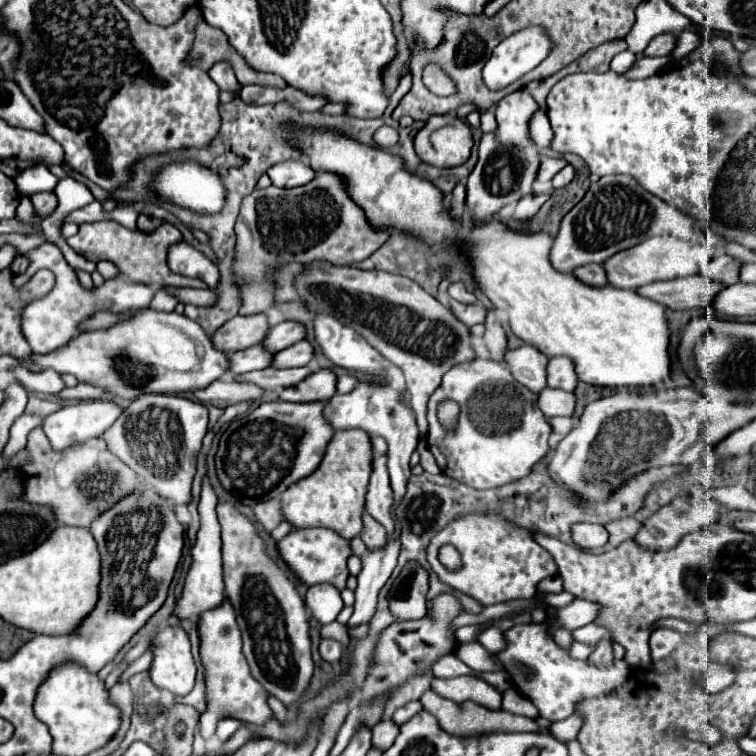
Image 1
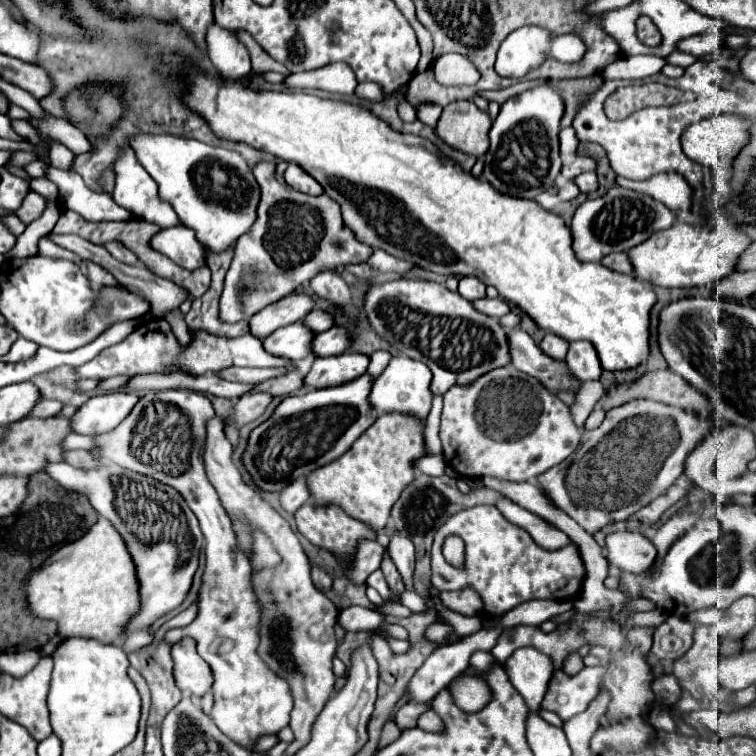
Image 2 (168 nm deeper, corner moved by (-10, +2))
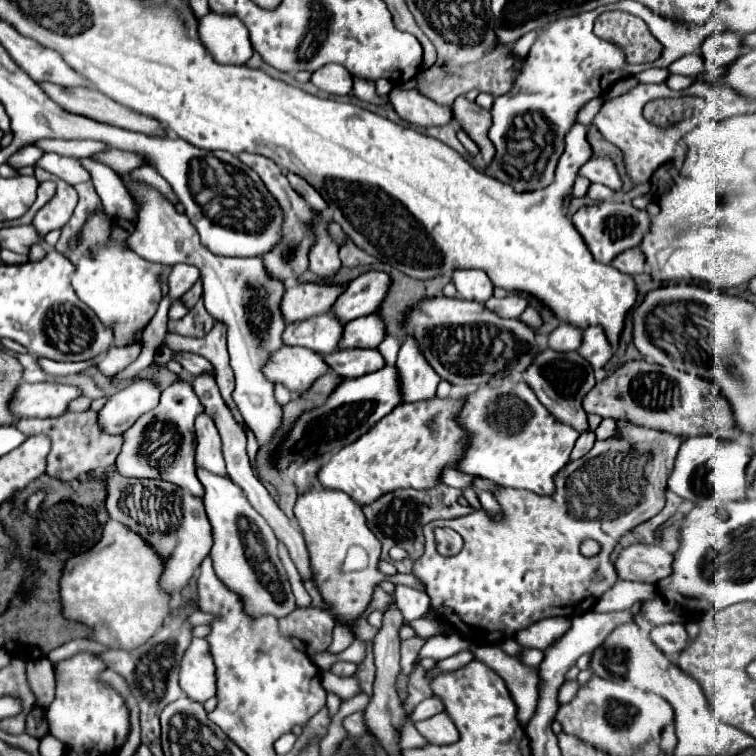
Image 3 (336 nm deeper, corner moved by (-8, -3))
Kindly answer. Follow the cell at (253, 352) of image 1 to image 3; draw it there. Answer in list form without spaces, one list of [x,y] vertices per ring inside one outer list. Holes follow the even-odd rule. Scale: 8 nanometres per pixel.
[[[324,314],[324,316],[288,324],[282,334],[282,342],[286,346],[310,348],[312,352],[318,352],[320,356],[324,356],[336,350],[342,330],[344,330],[344,324],[340,320],[336,320],[332,314]]]

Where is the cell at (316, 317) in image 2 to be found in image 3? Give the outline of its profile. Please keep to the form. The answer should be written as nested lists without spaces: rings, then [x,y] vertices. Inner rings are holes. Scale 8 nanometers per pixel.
[[[366,272],[348,284],[330,312],[338,316],[338,320],[344,320],[344,324],[354,318],[374,314],[388,290],[388,284],[390,278],[384,272]]]

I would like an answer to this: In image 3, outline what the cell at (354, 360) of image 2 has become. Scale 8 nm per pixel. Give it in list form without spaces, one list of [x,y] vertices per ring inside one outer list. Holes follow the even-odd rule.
[[[336,350],[330,356],[324,356],[328,370],[334,370],[340,378],[358,378],[370,372],[376,372],[384,366],[384,358],[378,350]]]

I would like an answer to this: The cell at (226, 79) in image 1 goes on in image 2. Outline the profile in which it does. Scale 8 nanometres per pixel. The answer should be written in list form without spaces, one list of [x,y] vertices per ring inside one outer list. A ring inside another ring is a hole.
[[[212,23],[206,31],[206,51],[208,59],[222,77],[238,79],[250,75],[250,55],[248,49],[238,41],[236,33],[222,29]]]

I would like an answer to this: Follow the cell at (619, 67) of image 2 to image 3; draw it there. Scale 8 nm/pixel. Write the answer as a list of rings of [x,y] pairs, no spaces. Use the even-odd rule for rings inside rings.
[[[648,68],[646,72],[640,72],[636,78],[640,82],[646,82],[646,84],[660,84],[660,82],[664,82],[668,78],[668,74],[670,72],[666,68]]]

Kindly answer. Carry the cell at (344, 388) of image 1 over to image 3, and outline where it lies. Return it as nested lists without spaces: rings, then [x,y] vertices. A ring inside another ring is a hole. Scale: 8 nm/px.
[[[386,338],[386,340],[378,346],[378,352],[384,356],[384,360],[386,360],[388,366],[394,366],[398,350],[400,350],[400,340],[396,340],[396,338]]]

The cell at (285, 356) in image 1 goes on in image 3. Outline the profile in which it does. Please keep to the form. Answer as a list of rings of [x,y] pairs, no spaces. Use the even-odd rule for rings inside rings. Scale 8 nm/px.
[[[370,314],[366,318],[350,320],[344,326],[342,340],[338,342],[338,348],[376,348],[384,340],[384,324],[380,316]]]

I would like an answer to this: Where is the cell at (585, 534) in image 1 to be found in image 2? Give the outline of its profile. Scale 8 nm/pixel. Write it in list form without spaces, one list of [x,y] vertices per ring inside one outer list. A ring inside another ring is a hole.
[[[612,533],[606,537],[606,549],[610,567],[626,573],[644,573],[656,559],[654,545],[642,533]]]

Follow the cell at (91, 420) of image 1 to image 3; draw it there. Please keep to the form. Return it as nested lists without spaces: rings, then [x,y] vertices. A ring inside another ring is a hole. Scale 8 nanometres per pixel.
[[[134,380],[124,390],[112,394],[98,410],[98,426],[110,434],[122,434],[144,412],[158,404],[160,388],[152,380]]]

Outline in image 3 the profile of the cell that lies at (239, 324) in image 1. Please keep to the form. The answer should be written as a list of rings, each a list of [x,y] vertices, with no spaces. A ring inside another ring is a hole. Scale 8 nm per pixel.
[[[292,284],[286,288],[284,298],[280,302],[280,312],[286,324],[306,320],[310,316],[320,316],[328,312],[344,286],[328,286],[328,284]]]

